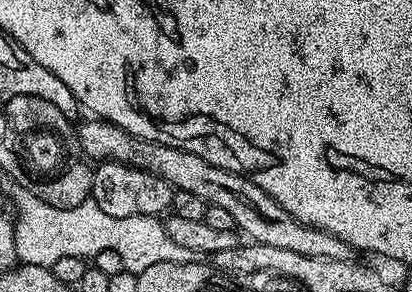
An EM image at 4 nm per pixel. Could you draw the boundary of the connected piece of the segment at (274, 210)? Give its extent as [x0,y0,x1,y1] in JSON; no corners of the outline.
[76,121,351,260]

